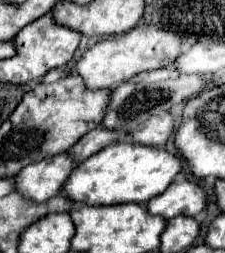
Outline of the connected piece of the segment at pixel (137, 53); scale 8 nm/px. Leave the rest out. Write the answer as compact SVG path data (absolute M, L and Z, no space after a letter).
M140 25L120 37L104 39L94 47L90 47L88 51L84 51L84 55L74 63L70 73L82 77L84 85L90 91L114 89L118 83L124 83L142 71L168 67L178 55L180 55L180 37L176 33L164 31L156 25Z

